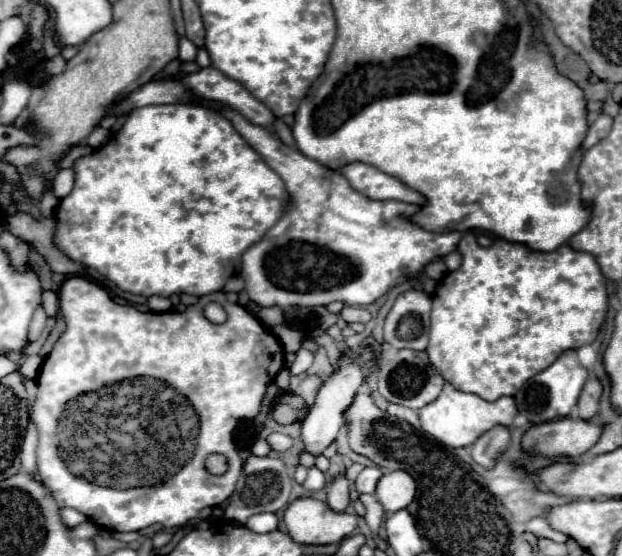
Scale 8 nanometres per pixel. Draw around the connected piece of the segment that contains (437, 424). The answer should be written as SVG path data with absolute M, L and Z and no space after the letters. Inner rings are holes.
M450 383L444 385L438 399L424 405L420 409L420 425L422 431L432 435L436 441L440 441L446 447L468 447L472 445L482 433L492 429L494 425L510 425L516 417L516 405L512 397L500 397L496 401L484 401L482 397L474 393L464 393L454 389Z

